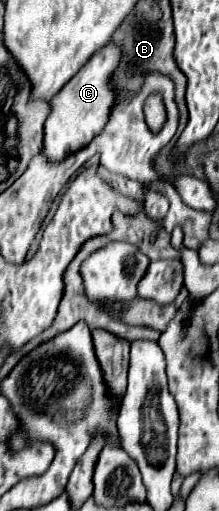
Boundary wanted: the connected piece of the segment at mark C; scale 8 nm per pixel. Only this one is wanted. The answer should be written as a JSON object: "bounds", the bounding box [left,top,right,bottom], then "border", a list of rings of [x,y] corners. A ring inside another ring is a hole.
{"bounds":[41,45,119,159],"border":[[[107,45],[99,49],[81,69],[79,73],[49,101],[51,113],[45,121],[45,137],[43,137],[43,149],[41,153],[47,155],[47,159],[65,159],[67,155],[73,155],[79,151],[79,147],[91,143],[99,131],[103,131],[109,109],[115,103],[115,93],[111,91],[109,77],[113,69],[119,63],[119,49],[115,45]]]}

